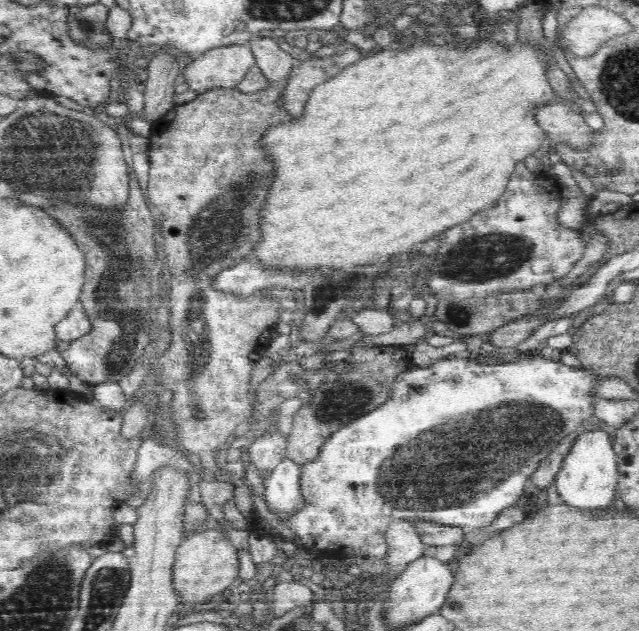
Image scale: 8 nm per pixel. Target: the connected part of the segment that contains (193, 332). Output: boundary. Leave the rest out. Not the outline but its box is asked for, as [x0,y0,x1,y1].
[148,34,297,482]

